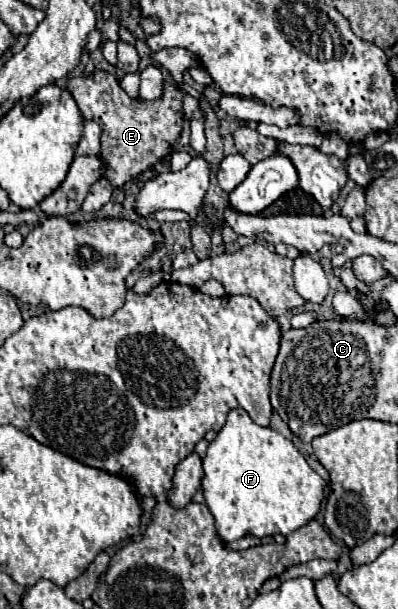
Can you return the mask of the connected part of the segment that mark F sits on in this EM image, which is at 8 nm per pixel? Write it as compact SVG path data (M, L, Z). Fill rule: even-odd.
M243 408L227 414L225 426L207 448L203 472L203 496L223 542L245 536L289 536L315 518L325 498L325 480L307 464L293 442L255 424Z

